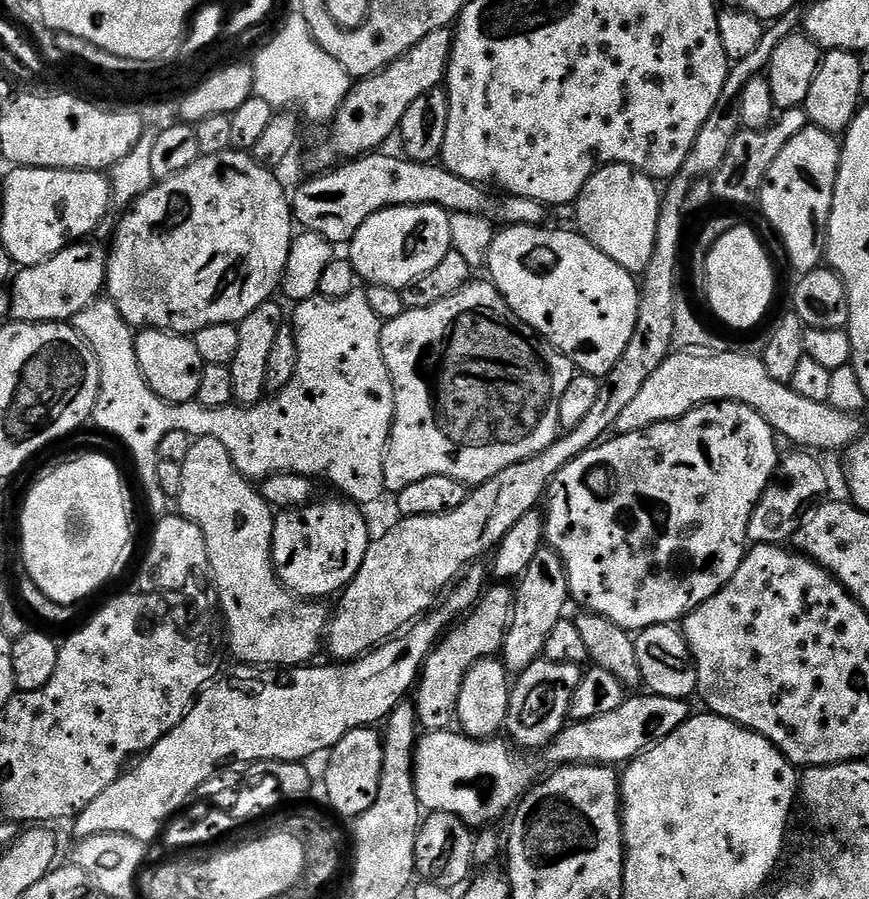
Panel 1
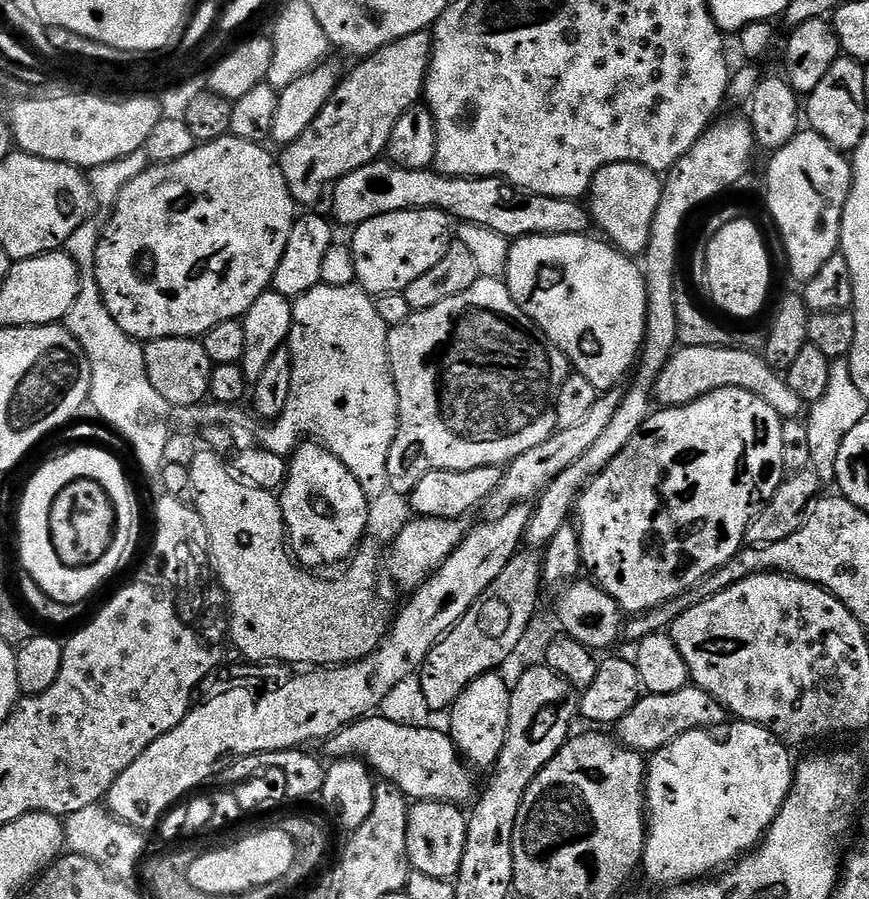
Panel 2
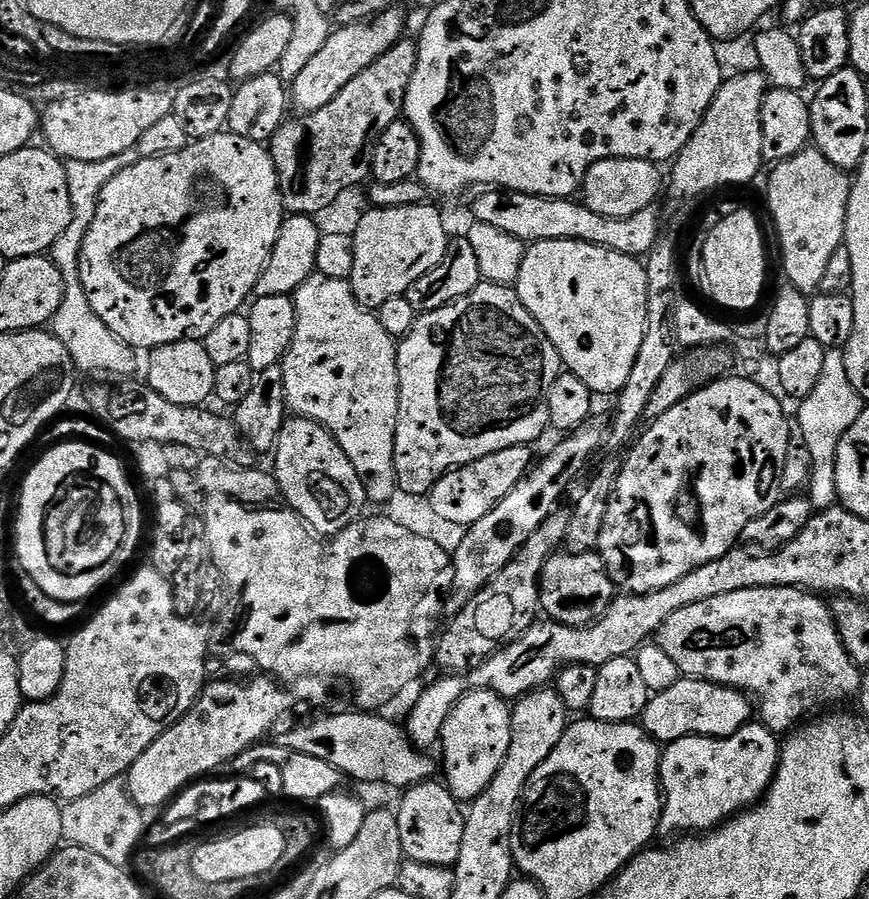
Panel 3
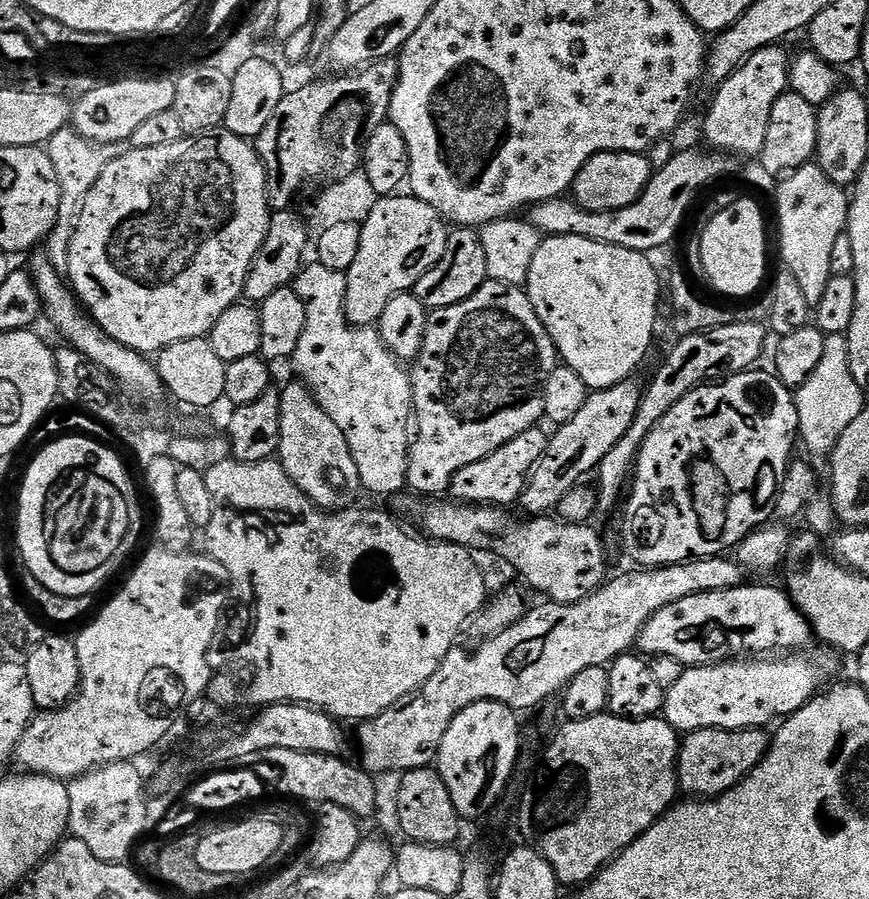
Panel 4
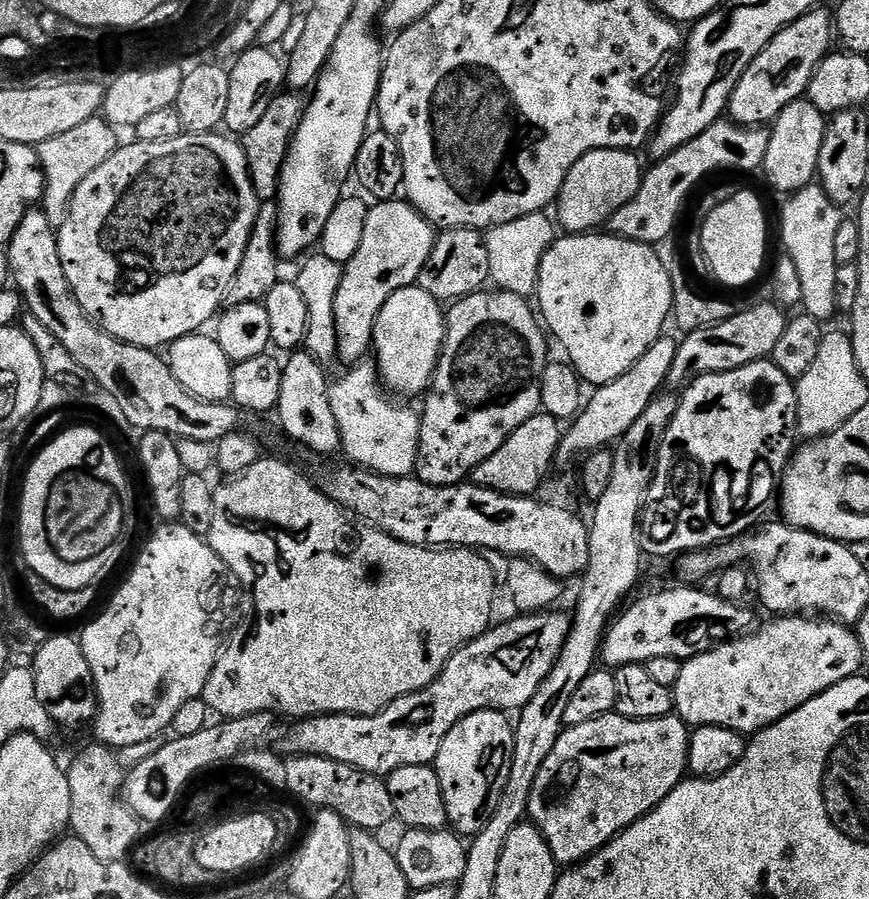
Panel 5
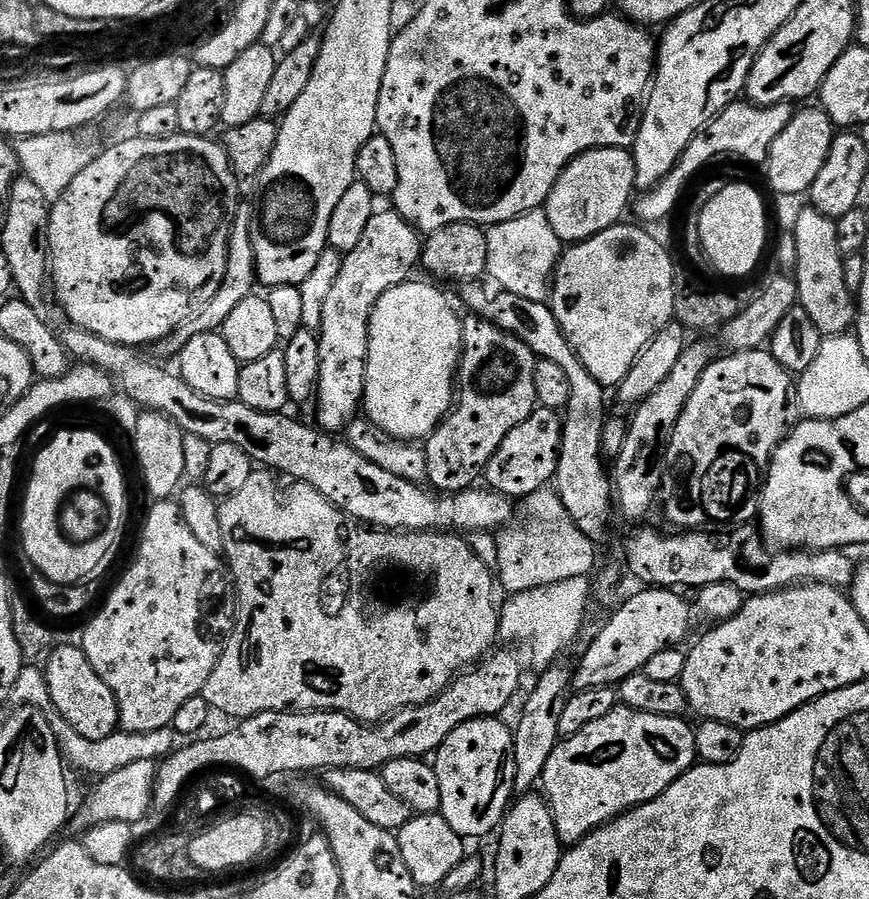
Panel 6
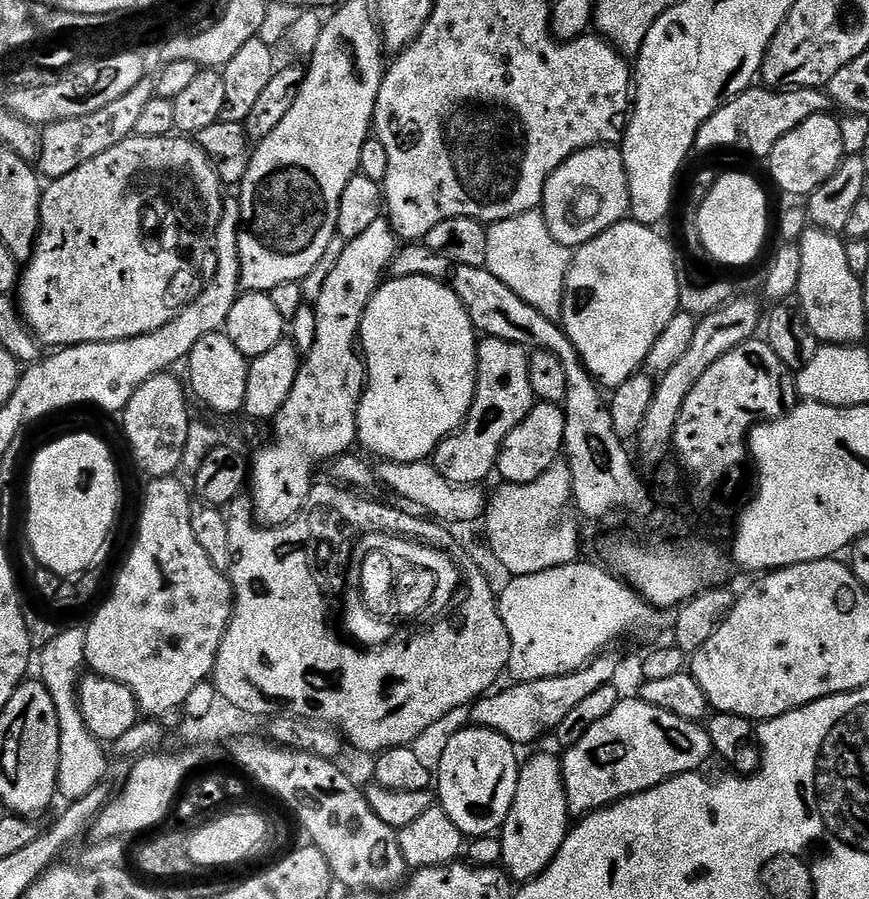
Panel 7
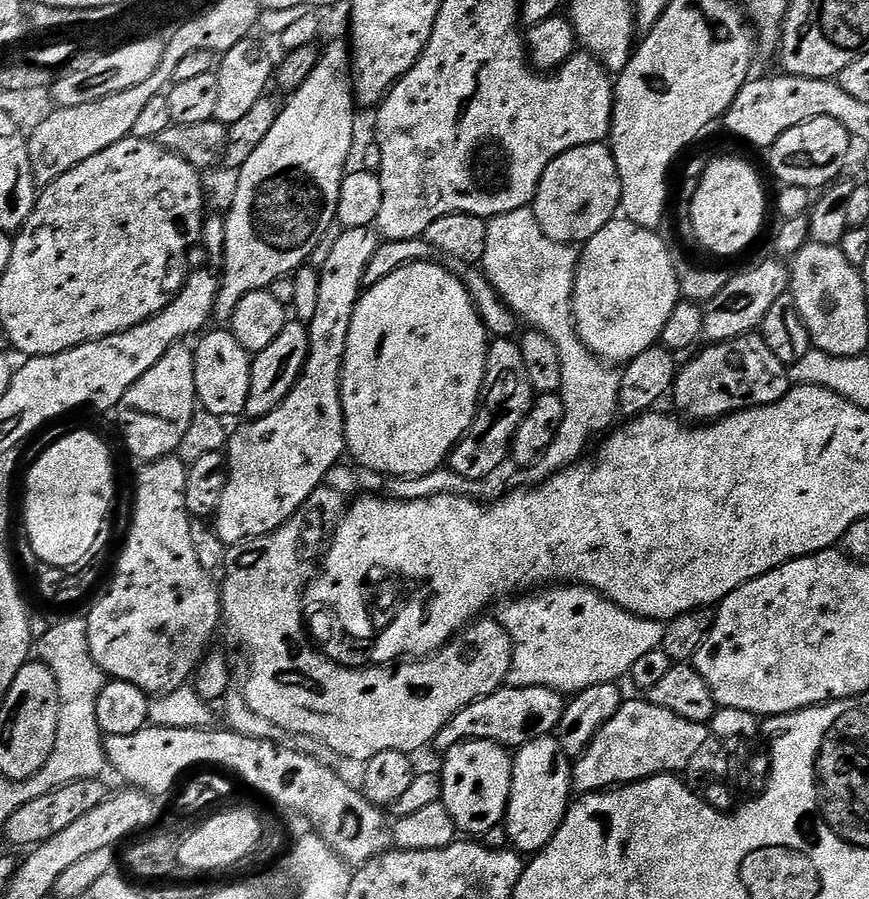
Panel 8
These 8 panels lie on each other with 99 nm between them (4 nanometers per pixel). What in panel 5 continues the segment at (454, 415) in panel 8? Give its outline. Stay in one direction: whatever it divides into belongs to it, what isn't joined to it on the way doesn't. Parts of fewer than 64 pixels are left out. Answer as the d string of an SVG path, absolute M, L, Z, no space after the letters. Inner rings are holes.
M413 286L390 294L372 331L376 371L380 373L383 387L389 393L400 398L420 398L427 393L432 386L432 375L440 361L440 352L444 348L445 323L446 312L441 301L426 294L426 290Z

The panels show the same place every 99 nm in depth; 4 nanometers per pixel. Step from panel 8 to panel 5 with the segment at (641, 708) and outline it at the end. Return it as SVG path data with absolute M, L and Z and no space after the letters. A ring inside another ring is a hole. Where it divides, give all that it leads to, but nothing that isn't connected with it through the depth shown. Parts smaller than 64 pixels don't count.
M613 714L611 716L603 716L602 718L594 718L594 722L582 722L582 726L565 728L561 732L558 742L554 742L554 750L550 750L550 755L546 757L546 762L542 762L542 770L538 770L538 778L534 778L534 790L530 790L527 814L527 819L530 823L542 834L542 838L546 838L546 846L550 846L550 854L554 854L557 865L575 866L583 864L595 852L605 848L622 830L626 830L634 822L638 822L638 818L642 818L647 812L657 808L666 798L666 794L670 794L670 790L674 790L674 786L678 786L681 780L685 779L688 772L689 739L689 725L685 724L675 714L654 718L653 720L631 720L625 716Z

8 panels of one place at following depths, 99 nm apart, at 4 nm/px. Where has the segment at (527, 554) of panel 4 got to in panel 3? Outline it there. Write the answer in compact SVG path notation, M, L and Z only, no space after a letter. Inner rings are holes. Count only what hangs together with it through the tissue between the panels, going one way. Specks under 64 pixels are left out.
M596 550L557 551L548 559L540 575L540 607L543 615L575 628L586 628L602 619L617 592L604 559Z

